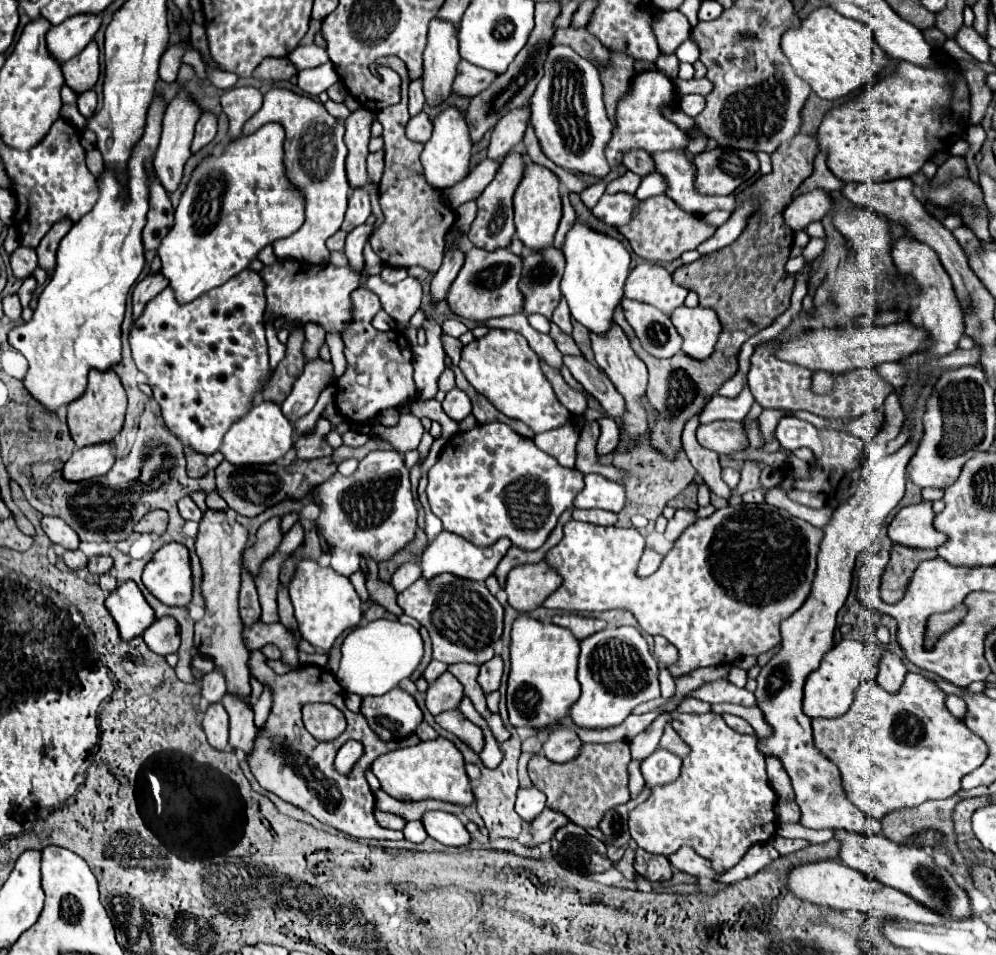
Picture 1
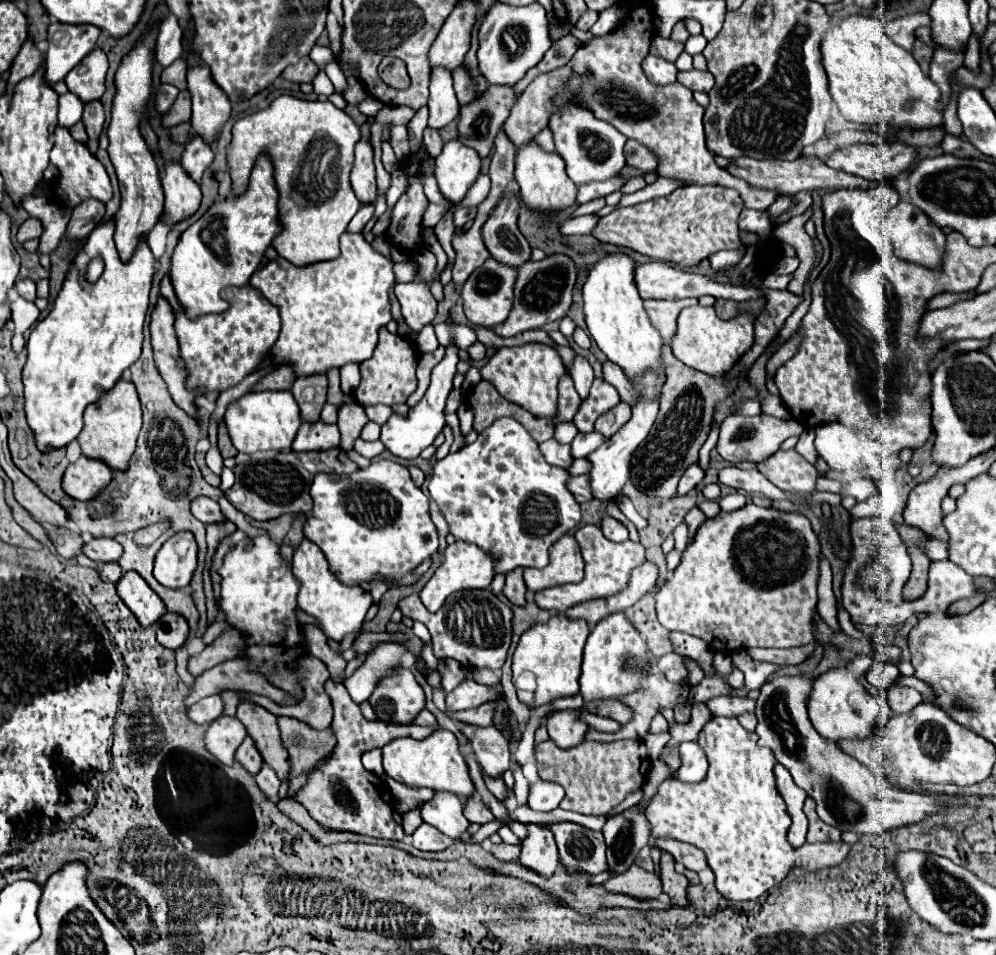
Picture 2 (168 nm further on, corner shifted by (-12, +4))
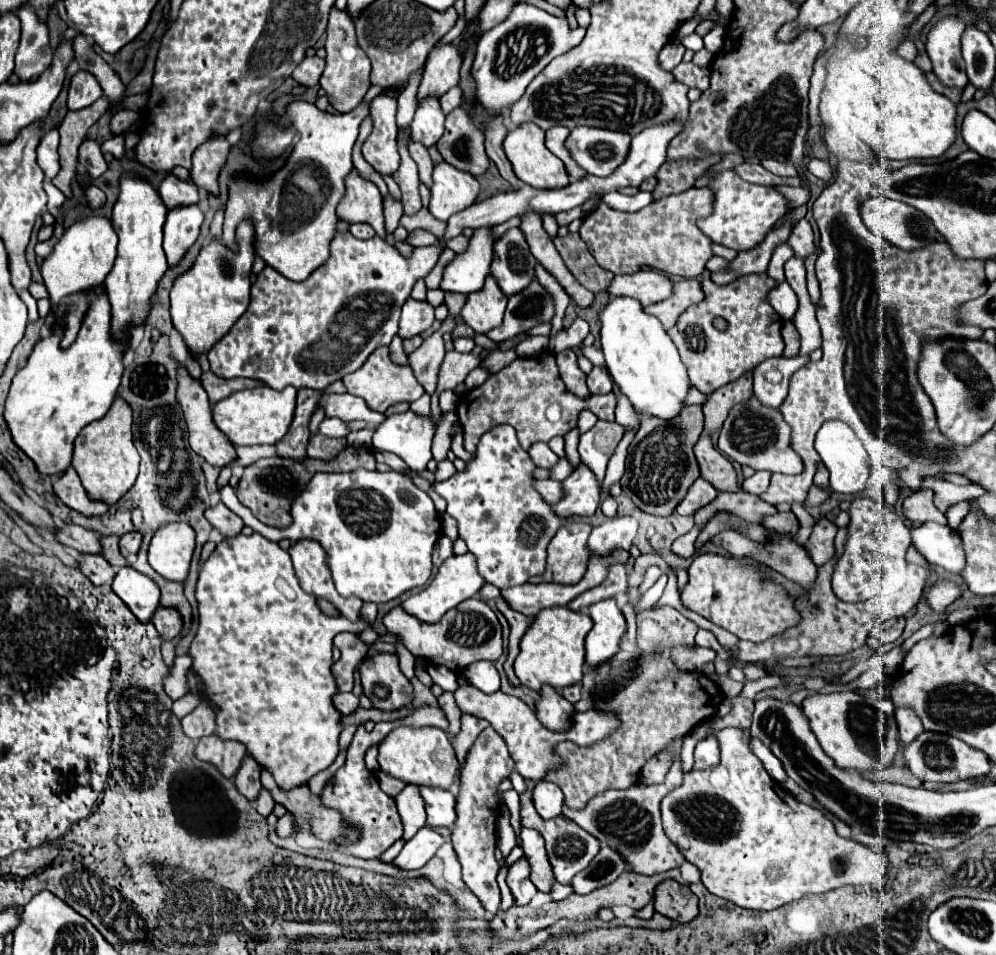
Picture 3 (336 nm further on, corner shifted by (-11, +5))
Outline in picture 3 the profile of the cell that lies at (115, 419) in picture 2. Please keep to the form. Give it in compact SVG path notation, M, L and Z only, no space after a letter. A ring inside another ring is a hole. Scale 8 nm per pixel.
M117 397L107 415L95 423L89 423L79 433L79 439L75 439L73 467L81 477L81 483L91 501L103 501L107 505L113 505L133 487L139 475L139 453L133 445L131 425L131 407L127 407L127 403Z

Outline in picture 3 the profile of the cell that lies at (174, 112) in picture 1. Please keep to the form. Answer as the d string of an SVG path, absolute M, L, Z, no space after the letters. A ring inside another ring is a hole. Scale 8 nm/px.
M187 207L183 211L169 211L167 221L165 221L165 239L163 239L163 249L167 255L167 265L175 267L183 255L189 251L189 247L197 241L199 237L199 227L203 223L203 213L201 209Z

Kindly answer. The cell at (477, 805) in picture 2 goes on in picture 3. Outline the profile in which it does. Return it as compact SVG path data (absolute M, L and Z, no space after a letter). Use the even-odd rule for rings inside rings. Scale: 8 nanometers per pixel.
M487 727L471 747L465 767L461 769L461 785L455 801L457 819L451 829L453 847L461 863L463 883L473 891L473 895L481 901L483 909L491 915L499 911L499 903L501 903L499 885L497 885L499 863L495 861L495 823L499 817L497 785L503 779L507 779L511 769L515 769L515 763L511 763L507 745L503 743L497 731L491 731L491 727Z

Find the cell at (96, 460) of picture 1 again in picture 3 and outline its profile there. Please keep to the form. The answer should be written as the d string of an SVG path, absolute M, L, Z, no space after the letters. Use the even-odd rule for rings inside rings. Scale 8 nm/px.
M73 467L67 469L67 473L63 473L53 483L53 493L63 505L85 517L99 517L109 509L105 503L91 503L91 499L87 499L87 493L83 491L83 485L79 483L79 477Z

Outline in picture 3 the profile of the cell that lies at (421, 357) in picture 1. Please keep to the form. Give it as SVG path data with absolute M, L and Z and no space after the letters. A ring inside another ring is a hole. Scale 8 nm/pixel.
M407 411L385 419L385 423L375 429L371 441L375 449L399 455L411 469L421 473L433 459L433 433L433 425L427 417Z

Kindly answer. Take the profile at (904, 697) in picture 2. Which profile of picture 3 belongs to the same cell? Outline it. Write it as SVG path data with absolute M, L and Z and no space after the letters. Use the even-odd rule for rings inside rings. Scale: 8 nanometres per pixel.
M895 709L895 719L899 725L899 739L903 745L913 743L923 733L923 725L919 723L919 717L915 715L915 711Z

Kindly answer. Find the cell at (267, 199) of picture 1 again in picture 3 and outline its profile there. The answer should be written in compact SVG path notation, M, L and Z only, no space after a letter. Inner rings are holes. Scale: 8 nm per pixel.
M243 221L237 227L239 253L227 251L219 239L205 245L195 259L193 267L183 273L171 289L171 319L173 327L181 333L187 351L193 357L209 353L217 341L221 341L235 321L247 311L249 287L251 287L251 265L255 259L253 251L253 227Z

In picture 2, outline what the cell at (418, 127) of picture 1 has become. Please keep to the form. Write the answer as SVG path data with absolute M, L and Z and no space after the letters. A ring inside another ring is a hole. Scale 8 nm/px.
M426 128L422 140L424 140L424 144L426 144L430 156L436 158L436 156L440 154L440 150L442 150L442 138L440 138L440 132L438 132L436 128Z

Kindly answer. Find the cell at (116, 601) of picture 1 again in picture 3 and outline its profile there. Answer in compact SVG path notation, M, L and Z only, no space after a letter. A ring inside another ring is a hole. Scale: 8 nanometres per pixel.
M123 567L115 575L113 591L141 623L147 623L159 607L157 583L153 583L147 575L135 571L133 567Z

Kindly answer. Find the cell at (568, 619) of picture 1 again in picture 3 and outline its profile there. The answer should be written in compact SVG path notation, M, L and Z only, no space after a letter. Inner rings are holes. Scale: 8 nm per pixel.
M611 565L603 583L585 591L583 595L575 597L569 603L569 607L573 611L587 611L593 603L607 599L607 597L615 597L615 595L625 593L625 591L627 591L627 569L623 565Z

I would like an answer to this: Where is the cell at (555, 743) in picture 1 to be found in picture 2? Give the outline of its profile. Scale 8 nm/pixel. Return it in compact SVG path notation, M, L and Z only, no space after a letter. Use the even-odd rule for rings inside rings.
M574 710L556 712L552 718L548 718L546 728L550 728L550 738L564 750L584 742L588 730L586 722L582 722Z

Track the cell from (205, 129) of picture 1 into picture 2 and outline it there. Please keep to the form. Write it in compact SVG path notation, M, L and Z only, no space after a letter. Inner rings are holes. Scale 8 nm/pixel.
M202 136L194 138L186 148L184 148L184 154L182 154L182 162L184 162L184 168L188 170L188 174L200 182L202 178L202 172L212 164L214 160L214 144L206 142Z

